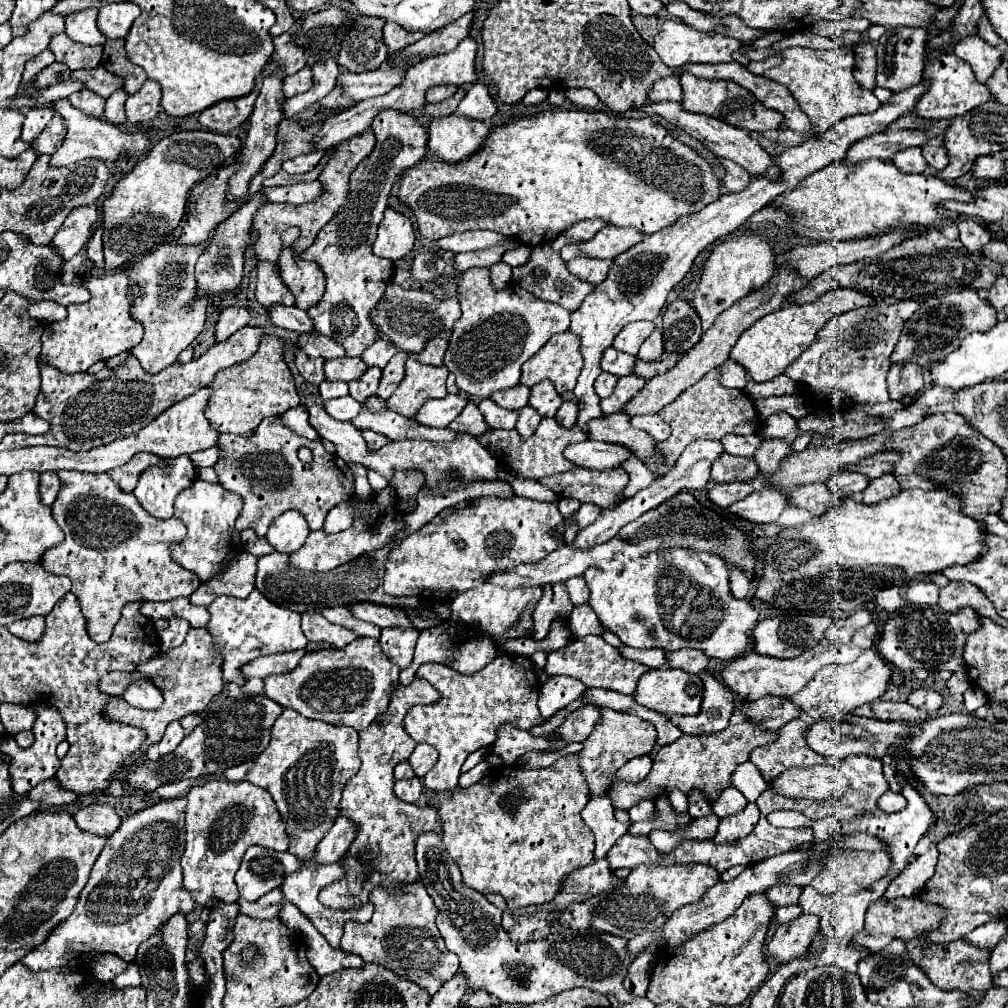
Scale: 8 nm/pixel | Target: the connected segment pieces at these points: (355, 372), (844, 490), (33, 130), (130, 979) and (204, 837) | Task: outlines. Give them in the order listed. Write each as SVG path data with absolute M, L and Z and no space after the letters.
M339 357L339 359L329 359L323 365L325 369L325 379L327 381L353 381L359 379L365 371L367 365L363 365L361 357Z
M845 471L845 473L833 475L833 477L827 481L827 487L829 487L835 495L855 495L855 493L861 493L861 491L867 487L867 483L869 483L869 479L863 477L861 473Z
M33 107L27 111L25 121L23 121L23 141L31 143L51 121L53 111L49 107Z
M129 963L129 967L117 975L113 979L113 985L117 989L123 989L123 987L139 987L141 985L141 975L139 975L139 967L135 963Z
M209 781L193 787L187 795L187 843L181 859L183 887L193 895L199 907L211 909L215 901L235 903L239 899L233 881L245 851L251 845L261 845L273 851L287 851L287 833L271 795L247 781Z

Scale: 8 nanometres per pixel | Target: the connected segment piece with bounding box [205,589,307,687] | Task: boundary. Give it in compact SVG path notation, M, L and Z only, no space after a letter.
M257 589L251 591L247 599L235 599L235 597L217 597L207 607L211 619L207 623L207 631L213 637L213 647L221 655L221 671L223 671L223 683L237 683L239 687L245 685L245 677L241 675L241 667L253 661L261 655L273 655L283 651L295 651L305 649L307 639L301 631L301 615L283 609L279 605L273 605L265 595L261 595Z

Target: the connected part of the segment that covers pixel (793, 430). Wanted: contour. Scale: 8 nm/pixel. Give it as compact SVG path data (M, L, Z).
M779 411L765 419L765 437L779 437L785 441L793 441L793 437L797 437L799 430L797 421L789 414Z

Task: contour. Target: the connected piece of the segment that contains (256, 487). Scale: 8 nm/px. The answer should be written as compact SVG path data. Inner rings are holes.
M281 417L263 419L251 437L221 433L217 447L219 459L213 469L219 477L219 483L227 491L239 493L243 499L243 509L235 525L237 531L253 529L259 537L263 537L273 519L287 509L301 511L311 529L321 529L325 515L355 493L355 479L347 469L347 463L337 455L329 455L321 441L309 441L287 429ZM299 447L311 449L311 463L303 463L297 457Z

